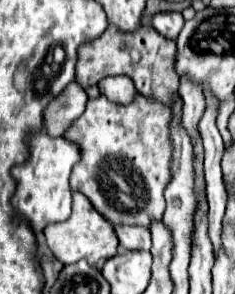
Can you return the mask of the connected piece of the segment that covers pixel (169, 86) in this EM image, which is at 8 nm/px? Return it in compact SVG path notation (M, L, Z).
M107 27L103 35L89 43L83 43L77 49L77 81L83 89L89 89L105 77L127 75L133 79L137 91L143 97L147 95L147 99L155 99L159 103L165 103L167 107L173 107L175 97L179 93L179 79L173 75L173 71L169 71L169 67L173 67L175 51L175 41L157 35L157 31L153 29L139 27L129 35L121 35L121 31L117 31L115 27Z

